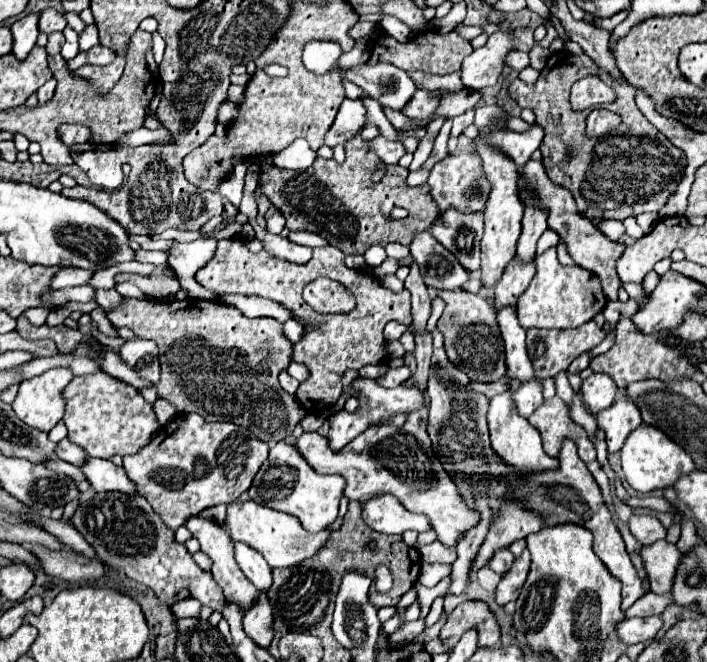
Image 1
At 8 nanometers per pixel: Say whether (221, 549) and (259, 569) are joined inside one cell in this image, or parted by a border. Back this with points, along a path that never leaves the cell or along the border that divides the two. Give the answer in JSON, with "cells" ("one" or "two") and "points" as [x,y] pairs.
{"cells":"two","points":[[232,541],[234,557],[239,568],[241,568],[242,573],[249,578],[258,591]]}

